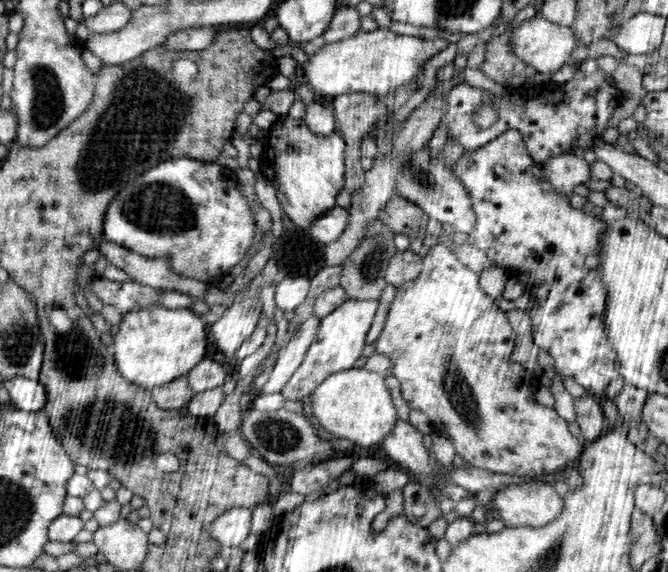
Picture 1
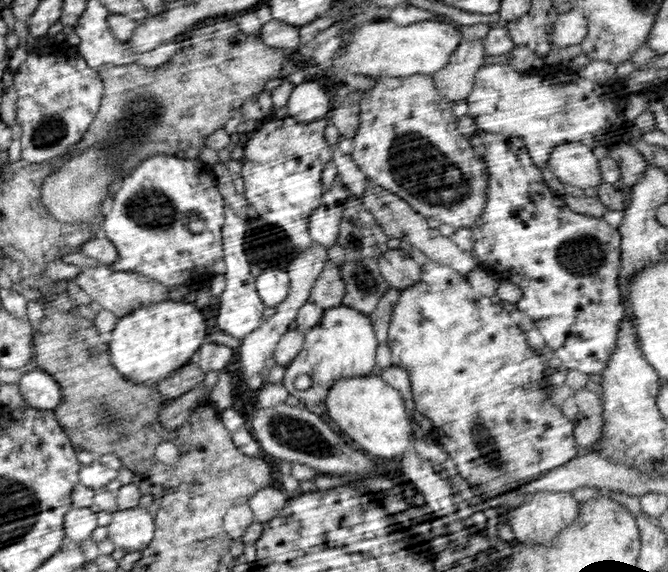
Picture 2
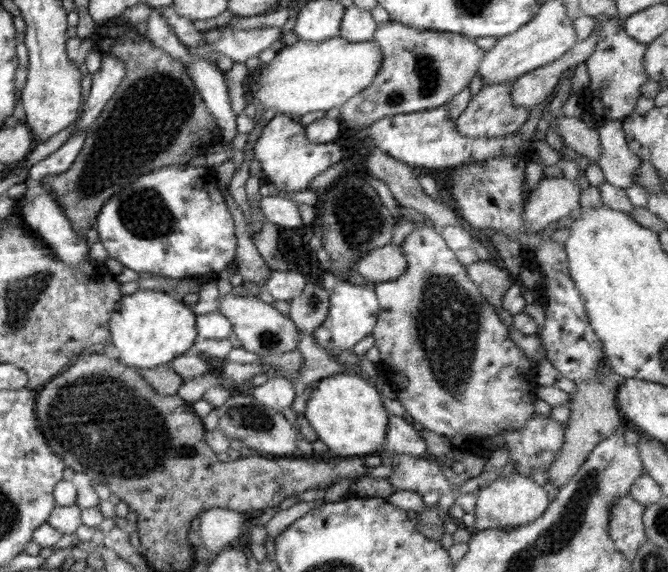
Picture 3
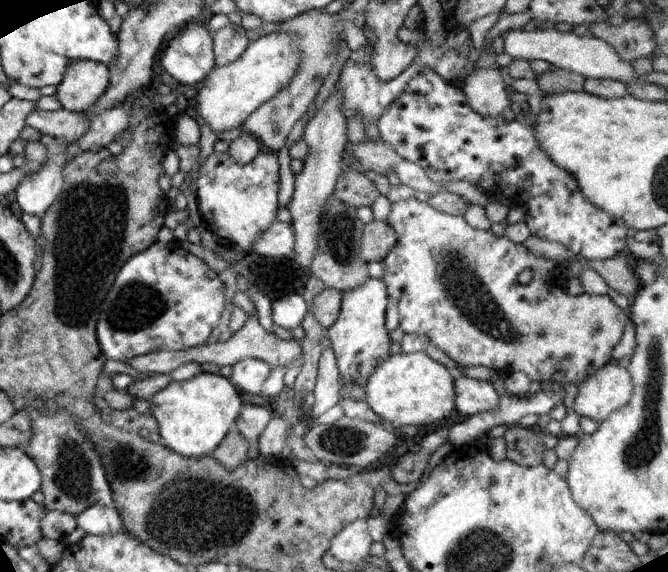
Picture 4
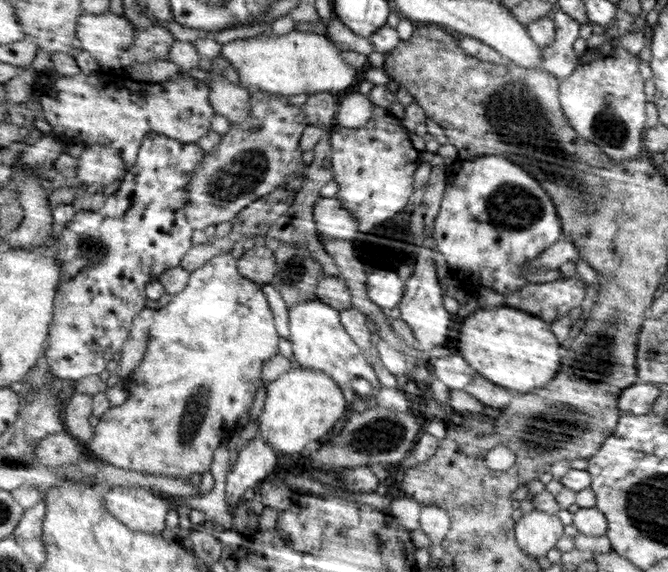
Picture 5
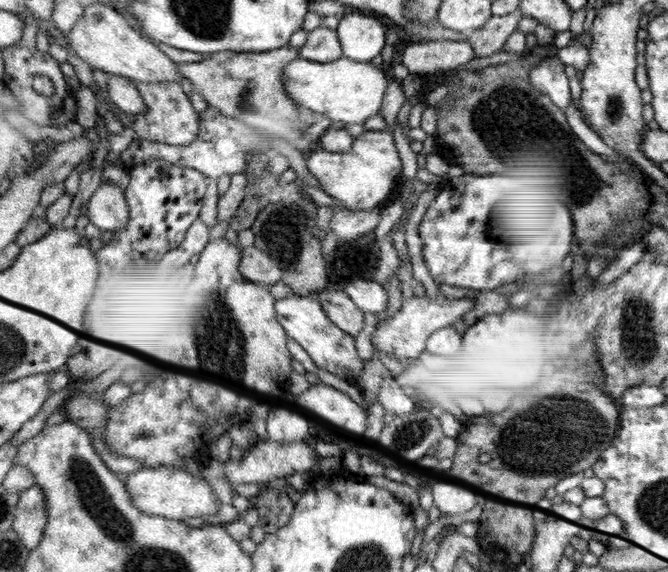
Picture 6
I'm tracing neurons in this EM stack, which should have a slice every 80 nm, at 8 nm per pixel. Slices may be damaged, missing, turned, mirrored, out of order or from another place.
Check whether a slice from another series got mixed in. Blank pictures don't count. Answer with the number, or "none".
none

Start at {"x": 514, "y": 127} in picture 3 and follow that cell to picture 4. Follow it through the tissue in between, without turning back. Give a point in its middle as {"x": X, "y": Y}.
{"x": 391, "y": 57}

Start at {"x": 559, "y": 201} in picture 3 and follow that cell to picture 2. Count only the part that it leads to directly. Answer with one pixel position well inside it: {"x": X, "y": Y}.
{"x": 575, "y": 165}

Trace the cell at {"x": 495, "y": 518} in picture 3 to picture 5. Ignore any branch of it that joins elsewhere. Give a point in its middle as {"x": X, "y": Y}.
{"x": 139, "y": 512}

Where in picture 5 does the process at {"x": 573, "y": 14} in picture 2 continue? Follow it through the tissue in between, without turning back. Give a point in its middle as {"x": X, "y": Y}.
{"x": 102, "y": 36}

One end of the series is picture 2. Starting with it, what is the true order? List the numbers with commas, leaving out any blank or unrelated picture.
2, 5, 1, 4, 6, 3

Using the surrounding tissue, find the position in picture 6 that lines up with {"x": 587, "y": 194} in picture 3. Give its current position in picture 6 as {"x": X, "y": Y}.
{"x": 79, "y": 209}

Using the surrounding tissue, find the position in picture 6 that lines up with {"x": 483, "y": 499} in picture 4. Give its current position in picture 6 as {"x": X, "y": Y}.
{"x": 333, "y": 529}

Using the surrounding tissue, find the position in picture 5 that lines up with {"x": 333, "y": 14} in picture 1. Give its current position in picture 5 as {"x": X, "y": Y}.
{"x": 334, "y": 15}

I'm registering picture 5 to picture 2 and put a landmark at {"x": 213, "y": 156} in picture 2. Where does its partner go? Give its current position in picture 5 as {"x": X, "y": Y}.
{"x": 447, "y": 153}

